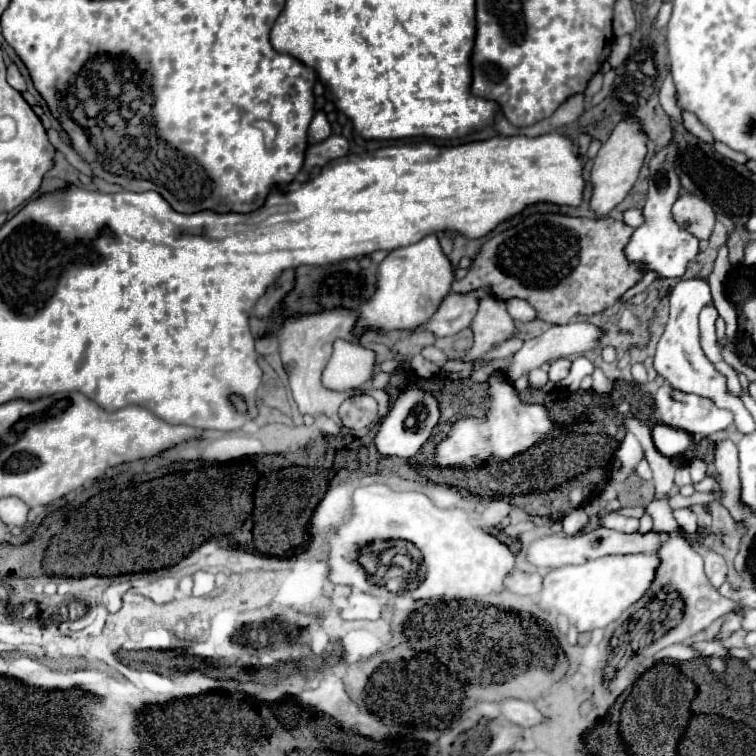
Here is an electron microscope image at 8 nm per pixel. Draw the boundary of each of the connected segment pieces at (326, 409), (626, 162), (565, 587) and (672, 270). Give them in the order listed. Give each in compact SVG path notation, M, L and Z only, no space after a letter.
M334 309L334 311L324 311L324 313L318 313L318 315L306 315L306 317L290 319L282 327L282 331L278 333L282 363L288 371L292 397L294 397L300 413L310 413L314 417L316 415L328 415L330 419L338 421L338 407L344 401L344 393L324 389L322 371L324 371L324 367L326 367L326 363L332 355L332 343L336 339L354 341L354 337L352 337L354 323L356 323L356 313L354 311Z
M620 121L620 125L616 125L616 129L608 137L608 141L600 147L600 151L592 163L590 183L592 183L594 195L592 195L590 205L592 205L594 213L606 215L628 195L628 191L636 183L640 169L644 165L644 159L648 153L646 143L648 143L648 135L644 133L644 129L640 129L640 125L632 125L632 121Z
M654 553L642 555L608 555L592 559L584 565L568 565L554 569L544 579L540 607L556 609L564 613L570 623L578 627L580 633L592 631L596 627L606 627L616 621L632 603L640 601L652 581L656 579L656 569L660 567L660 557Z
M670 143L664 151L658 151L654 159L650 159L650 191L648 191L648 199L644 205L644 217L646 223L640 225L628 247L626 247L626 255L634 261L646 261L646 269L654 269L660 277L680 277L686 271L686 265L696 257L698 253L698 239L692 237L688 231L680 229L670 215L670 207L672 203L678 199L678 175L674 169L674 161L678 155L678 147L674 143Z

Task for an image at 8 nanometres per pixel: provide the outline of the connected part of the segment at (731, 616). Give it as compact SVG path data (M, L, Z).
M736 611L736 613L728 613L726 615L726 623L724 623L724 627L722 627L722 637L726 637L726 635L730 635L732 631L738 631L740 629L740 625L742 625L742 619L744 619L744 613L742 611Z

